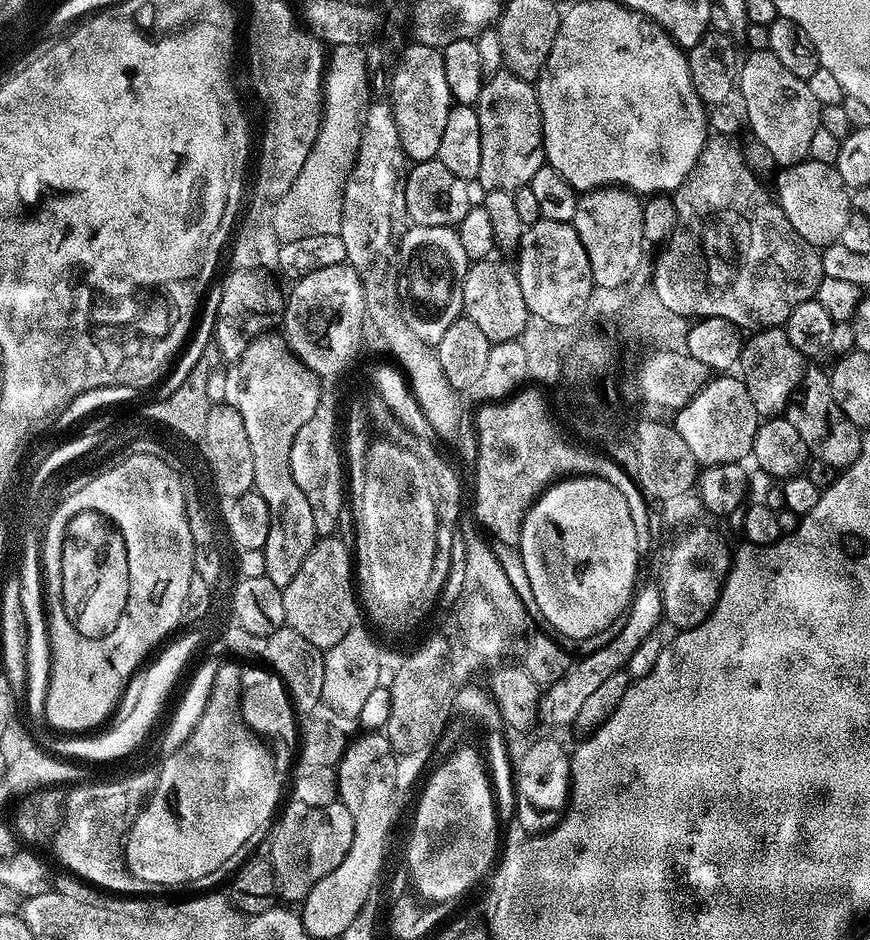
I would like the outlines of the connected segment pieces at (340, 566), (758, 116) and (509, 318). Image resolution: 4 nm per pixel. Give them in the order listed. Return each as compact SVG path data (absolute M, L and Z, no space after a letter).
M333 534L317 539L310 554L306 554L306 562L302 562L302 570L294 574L294 582L282 589L285 625L298 630L302 638L314 642L321 650L334 646L334 642L357 623L356 596L352 593L352 556L338 537Z
M761 50L750 53L745 60L743 57L738 68L738 96L745 100L747 127L752 127L755 141L763 145L773 165L781 164L781 169L787 170L809 159L814 134L821 128L821 104L814 98L808 81L798 78L798 74L790 74L790 70L786 70L786 66L782 66L782 62L778 62L772 52Z
M496 258L477 260L469 267L462 286L462 302L464 303L463 315L470 322L475 322L482 329L482 334L486 334L486 338L493 345L498 342L519 340L529 320L526 298L522 298L522 286L516 277L515 267L510 264L499 264Z

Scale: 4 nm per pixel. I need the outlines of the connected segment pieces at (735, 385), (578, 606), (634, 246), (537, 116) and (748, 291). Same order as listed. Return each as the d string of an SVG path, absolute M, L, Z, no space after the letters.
M724 374L719 379L717 384L716 381L709 383L685 408L675 413L676 432L682 434L690 454L704 468L741 463L743 456L753 451L756 432L762 423L743 379L736 374Z
M565 478L548 488L526 514L520 548L538 610L550 626L575 640L612 628L627 613L637 591L642 542L634 534L630 506L610 482L595 478Z
M623 186L598 188L580 196L576 217L571 224L578 230L582 246L586 246L592 282L597 289L620 288L636 276L646 248L643 214L641 197Z
M501 70L487 77L482 94L475 104L478 127L482 130L482 163L476 180L485 193L506 191L513 194L532 183L534 173L546 163L544 127L535 83L518 78L518 74Z
M728 138L709 139L702 150L702 154L698 154L698 162L694 162L690 174L684 179L684 183L680 185L675 195L671 197L677 210L677 224L671 239L667 241L664 248L668 249L656 260L656 273L650 278L650 285L658 292L660 301L663 301L663 305L667 309L674 310L675 313L687 318L703 318L706 316L726 318L742 330L748 330L751 324L760 324L756 326L761 329L784 326L787 325L798 306L802 306L804 302L815 297L816 291L825 278L820 261L820 252L817 245L806 242L806 238L802 238L802 234L798 234L798 230L794 230L794 226L790 224L790 218L786 218L786 214L780 208L779 199L773 193L771 196L760 185L760 180L756 177L759 175L748 165L745 153L741 149L739 152L730 141L732 140Z

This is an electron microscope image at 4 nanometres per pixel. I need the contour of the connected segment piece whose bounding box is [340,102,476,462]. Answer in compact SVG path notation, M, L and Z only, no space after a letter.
M370 103L361 130L356 162L344 184L340 236L346 245L347 263L358 274L366 294L367 323L380 331L389 354L393 356L391 359L407 377L418 406L433 427L435 439L453 448L462 459L472 462L476 459L476 426L473 417L464 409L460 401L461 393L450 386L442 370L442 362L438 362L435 347L422 342L422 338L418 338L418 334L406 326L406 318L402 318L400 309L400 240L410 227L406 208L409 169L410 161L398 138L398 126L394 122L391 103Z

